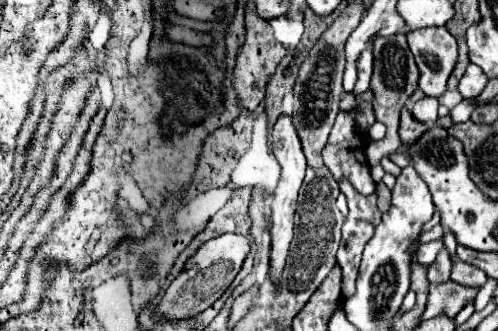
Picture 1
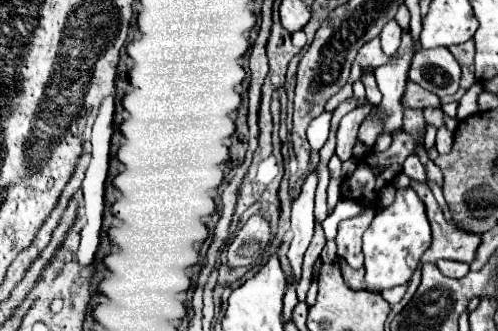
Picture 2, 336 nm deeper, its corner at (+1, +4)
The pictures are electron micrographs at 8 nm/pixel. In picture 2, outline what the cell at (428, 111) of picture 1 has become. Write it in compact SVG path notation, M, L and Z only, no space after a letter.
M411 155L411 157L405 161L403 173L409 175L413 181L419 181L419 183L425 183L425 181L427 181L427 177L425 177L425 167L421 165L421 161L419 161L417 155Z

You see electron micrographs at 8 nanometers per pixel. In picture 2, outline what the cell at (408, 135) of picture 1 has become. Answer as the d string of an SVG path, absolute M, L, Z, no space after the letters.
M411 183L411 187L417 191L421 201L425 203L427 217L429 217L429 223L433 229L431 247L421 257L421 263L435 263L439 259L453 259L453 261L471 263L475 249L477 249L477 243L481 243L481 237L477 233L461 231L453 223L445 221L443 211L437 205L427 183Z

